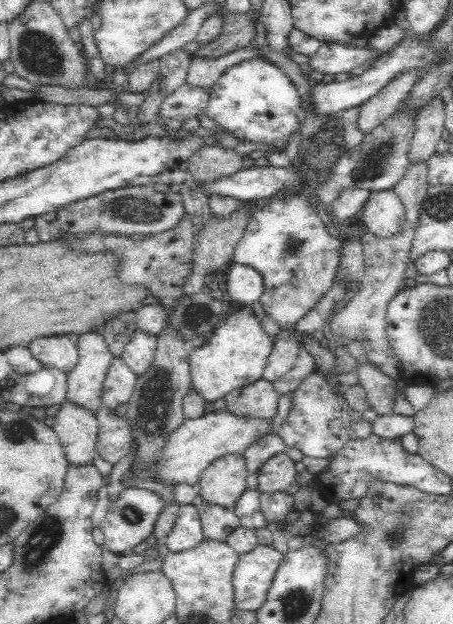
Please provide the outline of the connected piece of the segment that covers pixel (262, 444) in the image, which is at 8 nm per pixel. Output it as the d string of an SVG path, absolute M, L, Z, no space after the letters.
M276 432L257 437L257 441L251 442L242 453L246 459L248 473L255 475L270 457L287 450L285 442Z

